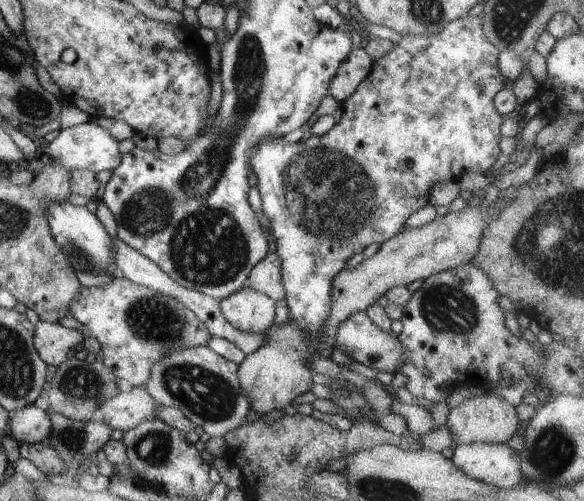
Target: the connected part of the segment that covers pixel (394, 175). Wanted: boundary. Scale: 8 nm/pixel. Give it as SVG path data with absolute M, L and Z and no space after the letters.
M458 18L446 24L441 32L431 36L410 35L399 37L394 47L380 59L373 61L371 72L365 77L354 93L342 101L342 114L340 119L325 133L317 135L307 134L303 139L290 142L283 137L270 138L258 142L251 150L248 160L250 173L257 179L257 187L263 205L263 214L271 223L270 235L276 239L276 253L281 259L281 274L285 289L286 305L289 315L309 335L319 332L325 324L332 307L331 283L332 278L342 269L346 268L348 260L356 253L362 253L371 243L384 243L387 239L399 234L405 227L406 220L415 211L422 209L429 203L430 192L436 183L458 182L460 177L468 171L486 172L498 159L501 153L499 146L502 135L500 125L503 117L494 107L494 96L504 87L505 77L498 67L499 49L490 43L484 35L481 18Z

